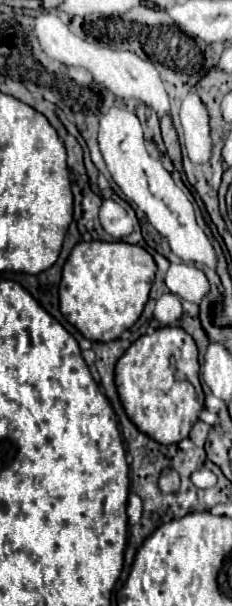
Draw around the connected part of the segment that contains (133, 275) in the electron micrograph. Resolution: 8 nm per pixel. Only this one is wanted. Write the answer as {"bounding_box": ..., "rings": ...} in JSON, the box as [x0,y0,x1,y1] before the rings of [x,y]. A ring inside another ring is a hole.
{"bounding_box":[60,242,156,342],"rings":[[[80,242],[70,252],[60,280],[60,312],[88,340],[110,342],[142,314],[156,274],[154,258],[128,242]]]}

